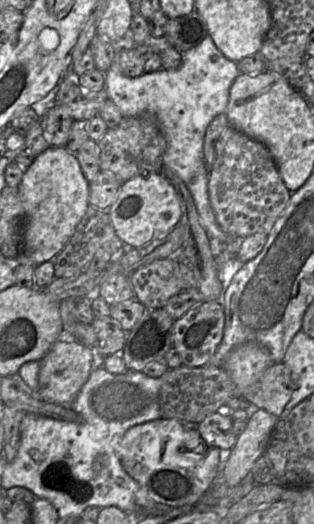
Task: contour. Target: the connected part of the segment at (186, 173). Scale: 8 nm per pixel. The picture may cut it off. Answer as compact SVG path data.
M208 34L203 41L181 52L182 63L173 70L144 72L138 77L125 76L120 68L118 52L105 73L105 90L124 117L152 116L167 141L164 167L168 167L187 185L197 206L209 239L221 241L241 239L225 233L217 222L209 196L209 173L205 165L204 139L212 120L226 112L230 88L240 74L238 63L226 58Z

